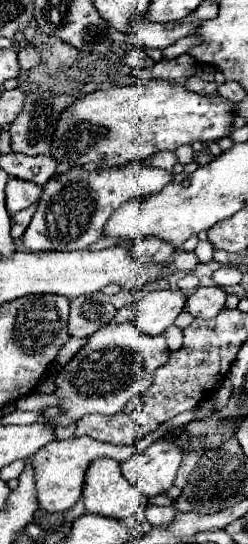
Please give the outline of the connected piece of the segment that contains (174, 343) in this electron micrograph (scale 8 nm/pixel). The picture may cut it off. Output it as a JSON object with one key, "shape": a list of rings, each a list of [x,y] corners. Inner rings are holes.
{"shape":[[[169,326],[163,336],[167,338],[167,344],[171,350],[181,350],[183,348],[183,330],[177,326]]]}

